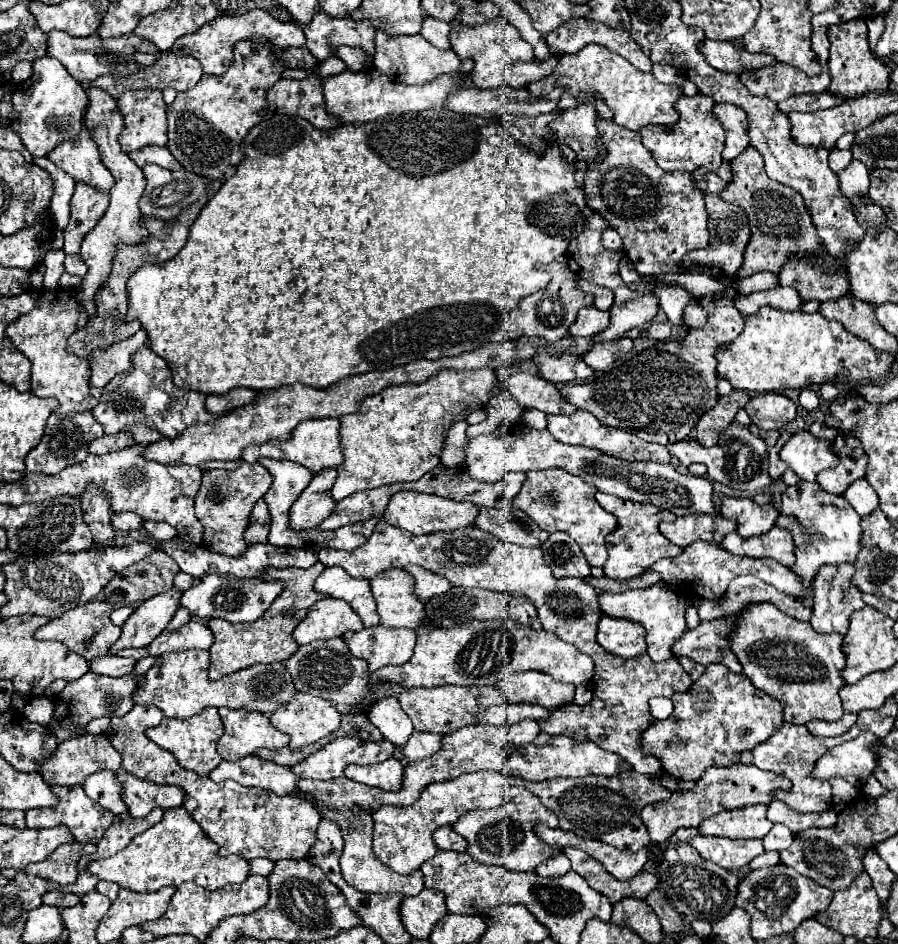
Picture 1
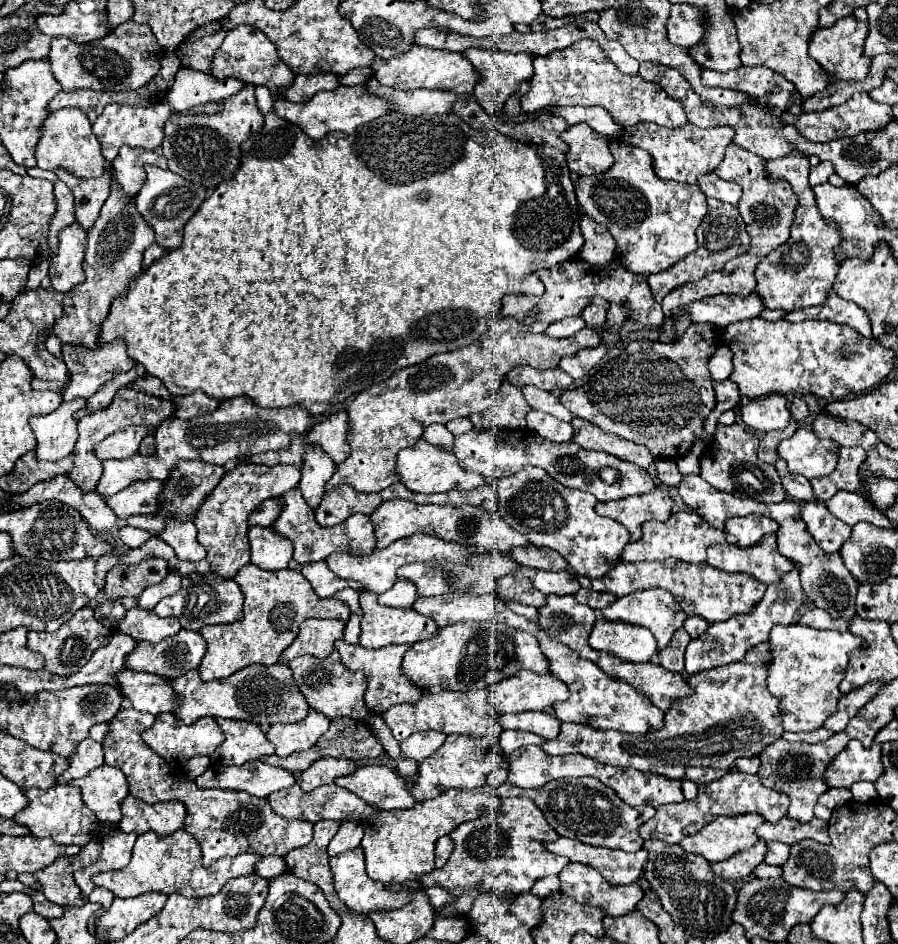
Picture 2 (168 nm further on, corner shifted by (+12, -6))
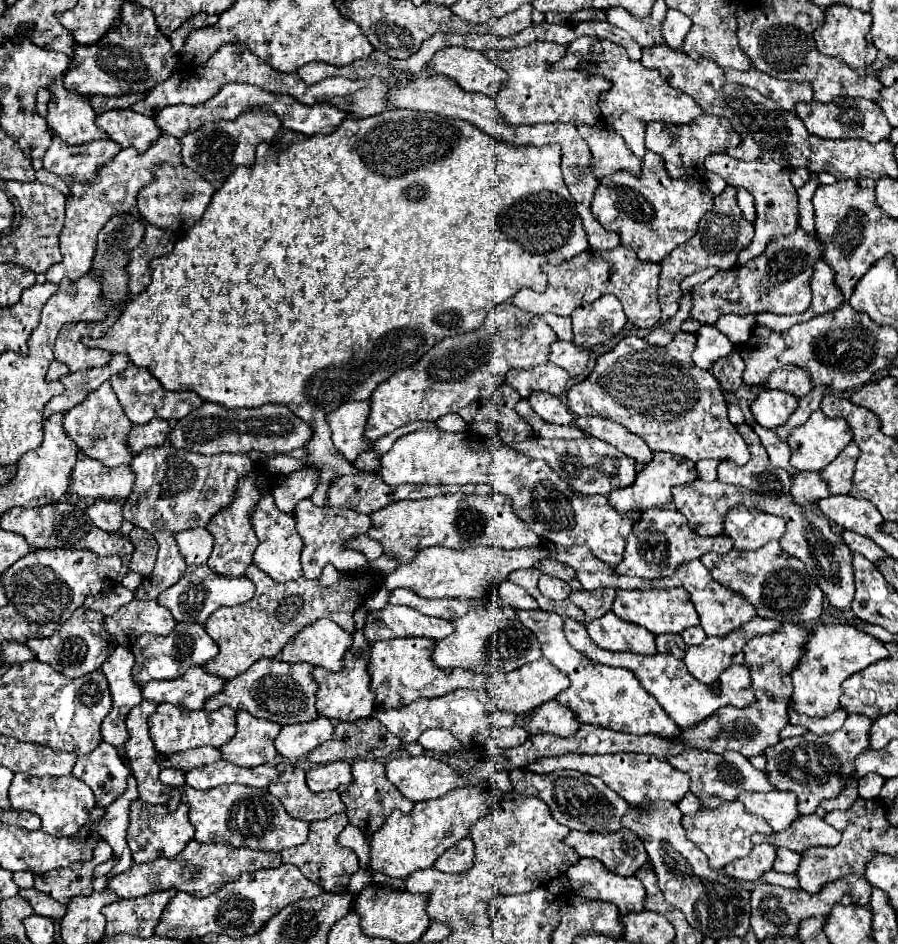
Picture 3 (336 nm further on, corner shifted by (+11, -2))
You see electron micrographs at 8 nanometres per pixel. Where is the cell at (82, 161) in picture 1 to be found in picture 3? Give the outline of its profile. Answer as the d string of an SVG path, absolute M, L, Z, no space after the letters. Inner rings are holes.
M57 78L49 90L53 100L49 102L45 120L57 138L69 146L81 146L85 142L107 138L107 134L95 126L97 114L85 96L65 90L61 78Z

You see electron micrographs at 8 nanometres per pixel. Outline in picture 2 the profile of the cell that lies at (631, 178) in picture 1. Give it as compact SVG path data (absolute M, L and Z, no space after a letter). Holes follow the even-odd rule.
M612 140L612 154L616 158L614 166L596 178L580 178L576 182L576 196L580 202L580 208L584 214L594 218L596 222L608 226L610 234L616 240L616 262L620 262L626 270L632 270L634 274L656 274L662 270L668 270L684 256L692 254L696 250L696 230L706 216L706 196L698 186L678 184L678 182L664 182L656 176L652 166L652 156L646 150L640 150L636 146L626 146L618 140Z

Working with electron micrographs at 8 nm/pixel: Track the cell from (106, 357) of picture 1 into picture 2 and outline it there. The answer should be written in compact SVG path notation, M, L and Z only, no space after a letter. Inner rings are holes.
M132 368L132 370L124 372L124 374L118 374L116 378L108 380L92 398L86 400L86 408L82 408L82 410L76 412L76 420L80 420L80 418L86 416L86 414L92 414L92 412L96 412L96 410L106 408L106 406L112 402L114 394L116 394L122 386L126 386L128 382L132 382L132 378L136 378L136 376L138 376L138 374L136 374L136 368Z

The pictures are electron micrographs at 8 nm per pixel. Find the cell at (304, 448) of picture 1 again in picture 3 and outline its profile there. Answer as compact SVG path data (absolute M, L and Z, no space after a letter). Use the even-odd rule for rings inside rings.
M369 400L345 402L331 414L327 414L327 424L331 426L331 440L335 448L349 460L355 462L363 450L363 430L369 414Z

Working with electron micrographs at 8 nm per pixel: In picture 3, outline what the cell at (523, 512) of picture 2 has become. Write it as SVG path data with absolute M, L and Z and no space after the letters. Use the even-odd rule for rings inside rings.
M419 430L405 434L395 440L393 448L383 454L381 458L381 476L383 482L389 486L399 484L489 484L499 494L509 496L513 502L513 512L537 534L553 542L557 548L569 548L569 546L589 546L589 550L595 554L595 558L601 558L607 566L615 568L623 558L623 548L627 542L627 536L631 532L633 520L625 514L617 514L609 502L607 496L591 496L583 498L581 494L573 492L573 488L561 480L549 464L543 460L533 460L523 454L517 454L515 450L501 446L493 440L485 440L477 434L469 432L445 432L445 430Z

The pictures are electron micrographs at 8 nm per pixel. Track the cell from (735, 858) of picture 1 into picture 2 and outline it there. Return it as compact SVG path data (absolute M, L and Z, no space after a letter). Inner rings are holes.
M756 842L750 850L736 854L734 858L728 858L724 862L716 862L710 864L710 868L714 870L714 874L720 874L720 878L724 880L744 880L752 874L752 870L764 862L766 856L766 844L764 842Z

